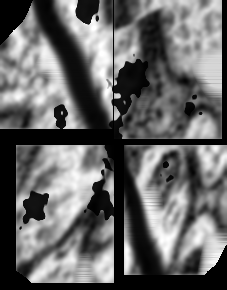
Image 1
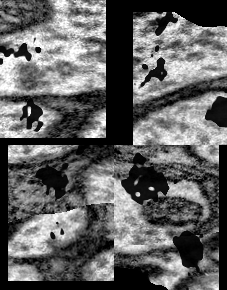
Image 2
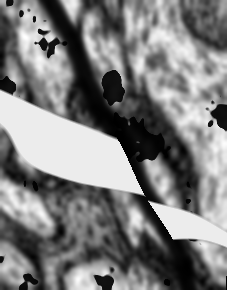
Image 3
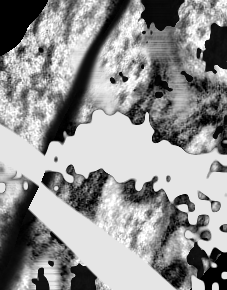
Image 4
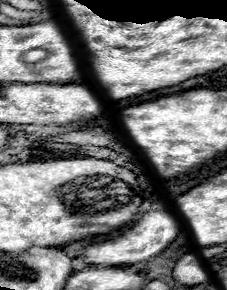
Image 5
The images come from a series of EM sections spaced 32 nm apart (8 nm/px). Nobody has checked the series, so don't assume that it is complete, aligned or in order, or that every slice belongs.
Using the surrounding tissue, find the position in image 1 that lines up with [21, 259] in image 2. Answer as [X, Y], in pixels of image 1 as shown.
[225, 171]

